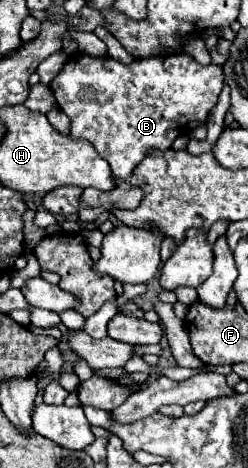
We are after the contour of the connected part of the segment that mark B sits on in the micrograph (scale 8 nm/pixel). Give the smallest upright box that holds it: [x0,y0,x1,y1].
[52,53,224,179]

